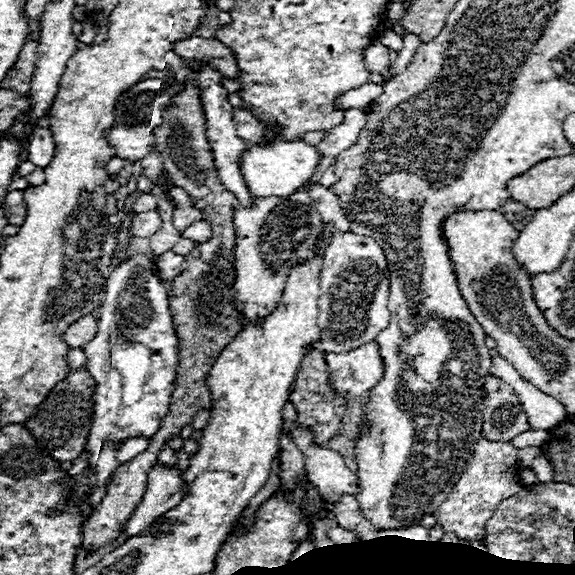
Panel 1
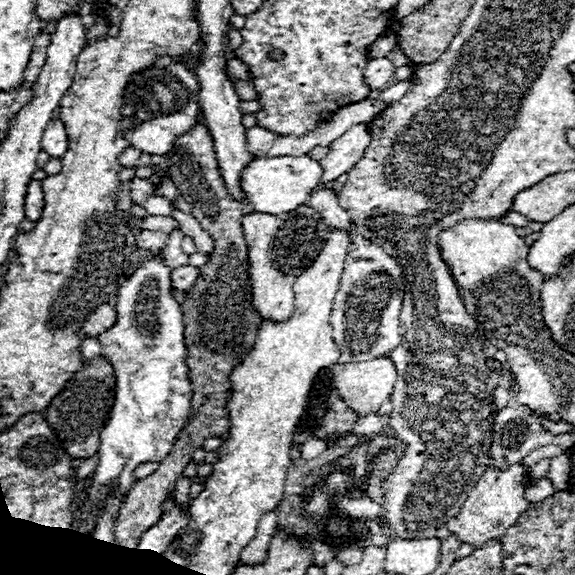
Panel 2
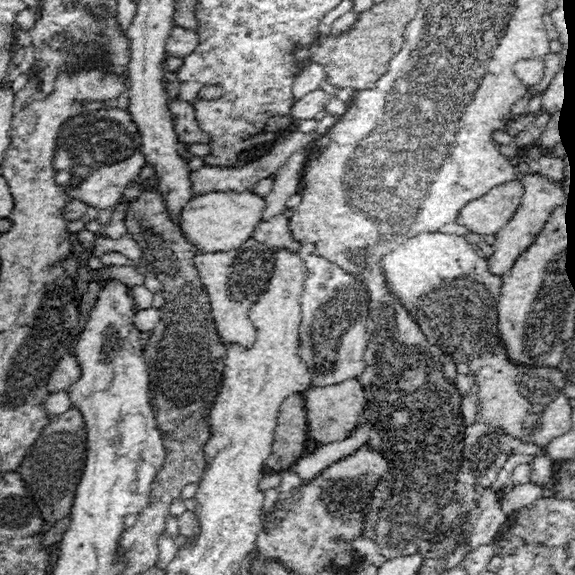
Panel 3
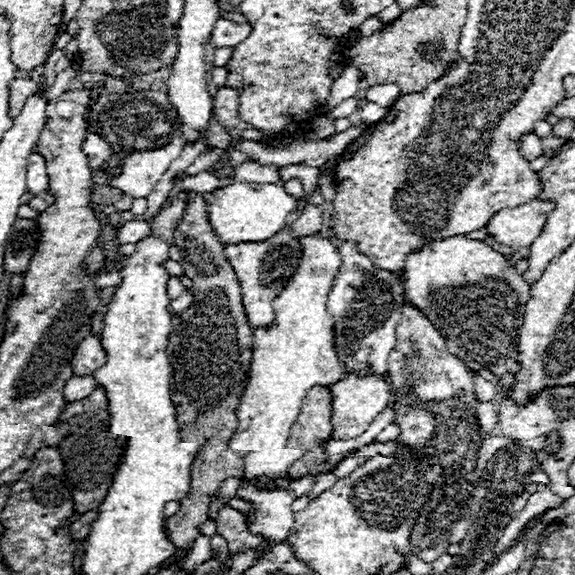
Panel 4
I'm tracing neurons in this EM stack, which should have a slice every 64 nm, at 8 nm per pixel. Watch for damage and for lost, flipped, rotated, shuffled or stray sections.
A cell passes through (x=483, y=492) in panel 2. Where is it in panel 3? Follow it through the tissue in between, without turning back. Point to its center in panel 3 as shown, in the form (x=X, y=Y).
(x=483, y=523)

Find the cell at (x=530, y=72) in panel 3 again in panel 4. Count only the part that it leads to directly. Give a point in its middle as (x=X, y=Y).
(x=574, y=87)

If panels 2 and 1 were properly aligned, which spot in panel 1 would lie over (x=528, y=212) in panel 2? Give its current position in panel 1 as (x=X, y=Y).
(x=520, y=198)

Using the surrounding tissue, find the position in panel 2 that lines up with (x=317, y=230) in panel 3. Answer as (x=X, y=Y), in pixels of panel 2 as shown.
(x=368, y=201)

